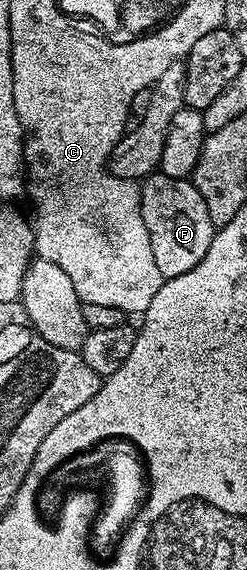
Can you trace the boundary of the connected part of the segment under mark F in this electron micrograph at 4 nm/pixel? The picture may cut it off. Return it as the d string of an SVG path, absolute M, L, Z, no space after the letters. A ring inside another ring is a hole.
M161 171L144 177L140 185L140 204L145 228L149 231L153 258L164 279L185 274L208 253L216 228L210 221L205 200L192 181L170 178Z

